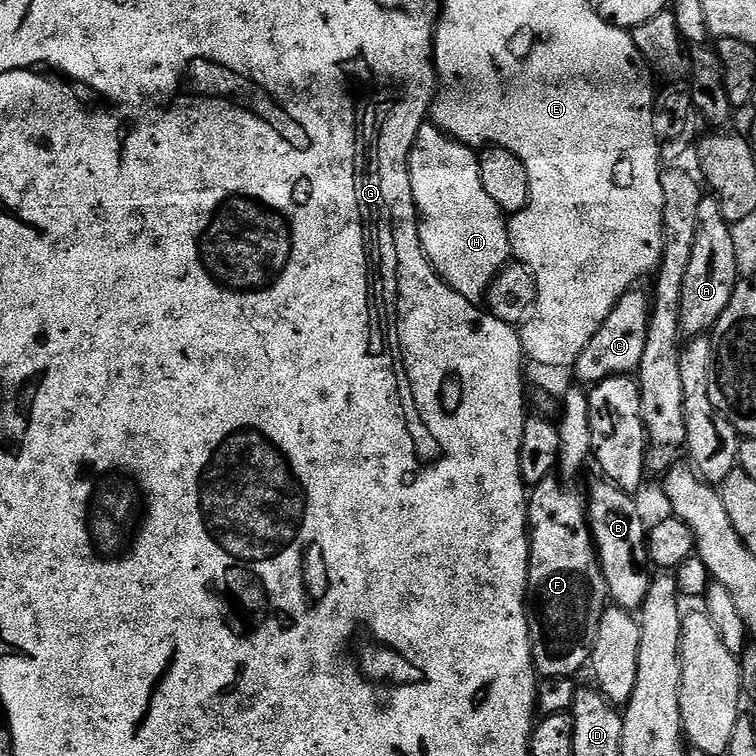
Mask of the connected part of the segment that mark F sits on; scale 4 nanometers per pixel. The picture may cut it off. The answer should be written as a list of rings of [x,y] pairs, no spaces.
[[[553,478],[535,485],[528,498],[528,629],[532,660],[536,664],[537,673],[544,678],[572,678],[583,664],[585,667],[589,663],[592,646],[586,641],[598,630],[600,615],[604,613],[609,599],[606,578],[600,569],[600,559],[596,557],[596,544],[588,529],[586,500],[574,489],[576,488],[565,486],[559,479]]]

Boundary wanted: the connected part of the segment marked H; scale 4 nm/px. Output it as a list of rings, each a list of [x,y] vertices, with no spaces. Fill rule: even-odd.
[[[426,122],[414,138],[414,146],[408,159],[410,186],[416,203],[416,214],[420,221],[420,241],[424,253],[439,274],[462,298],[480,302],[487,297],[489,288],[504,268],[513,259],[508,237],[509,217],[499,208],[498,203],[487,194],[479,172],[480,158],[473,149],[460,140],[454,140],[435,123]]]

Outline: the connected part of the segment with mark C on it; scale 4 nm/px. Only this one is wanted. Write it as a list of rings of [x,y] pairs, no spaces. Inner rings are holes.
[[[633,290],[627,292],[614,306],[612,313],[602,322],[598,334],[586,342],[586,350],[578,354],[574,365],[574,373],[581,385],[591,386],[601,384],[615,376],[632,376],[639,373],[642,354],[646,350],[646,334],[650,326],[652,310],[650,296],[646,291]]]

